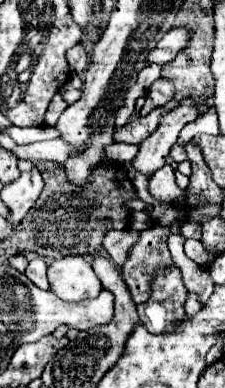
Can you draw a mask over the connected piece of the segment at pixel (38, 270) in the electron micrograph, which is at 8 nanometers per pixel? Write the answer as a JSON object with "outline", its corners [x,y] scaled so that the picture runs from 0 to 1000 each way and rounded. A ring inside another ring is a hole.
{"outline":[[[156,662],[147,673],[129,673],[111,709],[129,714],[138,729],[156,729],[173,745],[218,745],[218,724],[209,724],[209,678],[182,662]]]}

